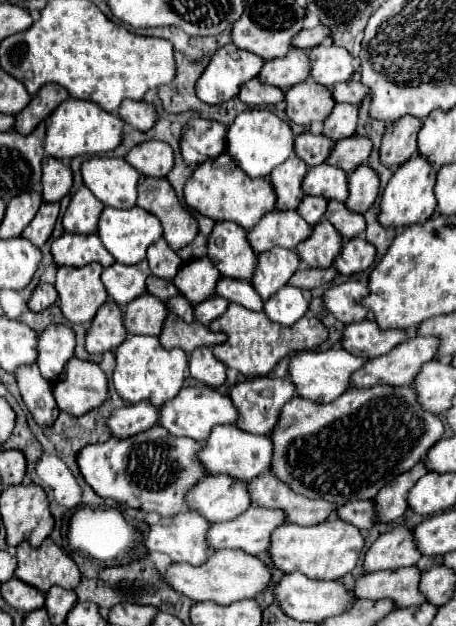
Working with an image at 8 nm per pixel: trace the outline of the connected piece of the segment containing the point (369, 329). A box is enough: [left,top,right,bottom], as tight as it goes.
[343,321,407,359]

